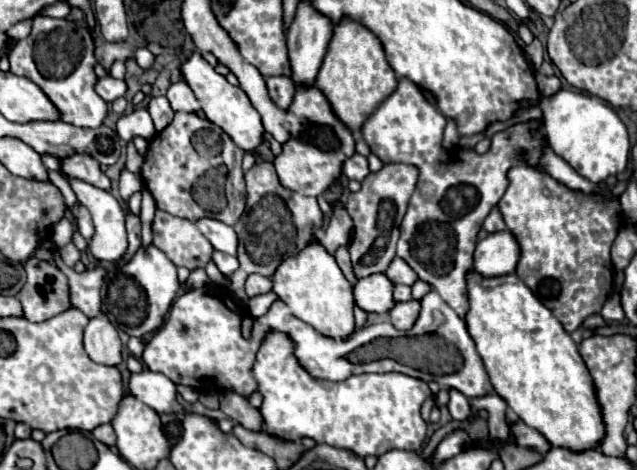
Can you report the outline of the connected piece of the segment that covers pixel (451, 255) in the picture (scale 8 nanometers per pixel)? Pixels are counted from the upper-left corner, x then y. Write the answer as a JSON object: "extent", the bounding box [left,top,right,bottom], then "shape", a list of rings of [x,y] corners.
{"extent":[362,79,544,319],"shape":[[[400,79],[396,91],[382,101],[364,123],[362,137],[382,163],[406,163],[418,167],[416,191],[410,197],[404,223],[400,225],[402,235],[398,243],[398,257],[402,257],[416,271],[418,279],[438,291],[458,317],[464,319],[468,313],[466,273],[472,269],[472,253],[478,241],[478,231],[508,187],[508,169],[518,163],[532,167],[538,163],[544,133],[540,121],[514,125],[496,133],[488,153],[478,155],[474,149],[446,151],[440,143],[444,123],[446,117],[424,99],[420,89],[412,81]]]}

